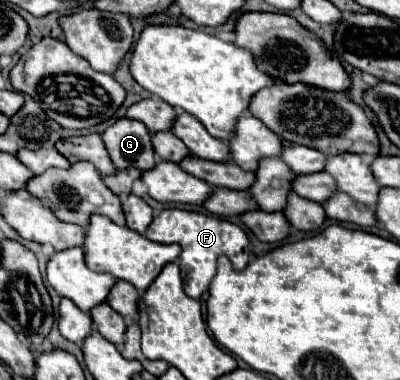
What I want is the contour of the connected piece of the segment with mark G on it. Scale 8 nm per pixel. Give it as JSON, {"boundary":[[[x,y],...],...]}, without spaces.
{"boundary":[[[123,118],[109,126],[101,136],[117,170],[133,166],[145,172],[157,164],[151,132],[143,126],[143,122]]]}

